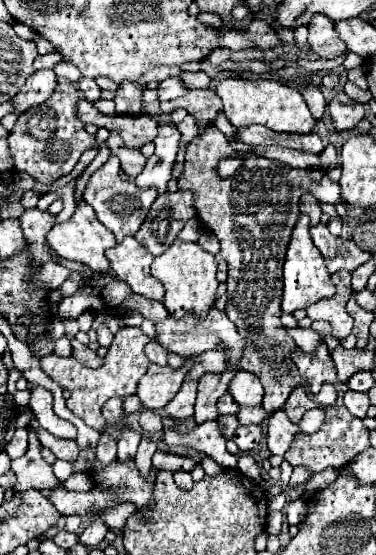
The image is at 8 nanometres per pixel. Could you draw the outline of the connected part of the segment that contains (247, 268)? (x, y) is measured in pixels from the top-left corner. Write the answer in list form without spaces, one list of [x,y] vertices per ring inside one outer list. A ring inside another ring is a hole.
[[[208,125],[204,133],[196,135],[194,141],[186,149],[186,163],[184,163],[184,173],[178,179],[180,189],[192,189],[196,195],[196,211],[200,215],[200,221],[210,229],[218,241],[220,241],[220,255],[228,263],[228,305],[226,305],[226,315],[236,323],[240,335],[246,339],[246,347],[240,359],[240,369],[252,371],[254,375],[260,377],[264,385],[264,401],[262,407],[270,413],[280,409],[292,389],[302,385],[302,379],[298,377],[298,369],[292,361],[292,353],[296,351],[294,339],[288,335],[288,329],[282,325],[280,315],[280,303],[282,303],[282,265],[284,265],[284,255],[286,247],[290,241],[292,227],[298,219],[298,199],[302,193],[312,191],[312,195],[318,201],[326,203],[342,203],[340,195],[340,185],[330,181],[328,175],[322,169],[294,169],[288,165],[276,165],[276,167],[252,167],[256,159],[252,159],[250,153],[236,153],[224,133]],[[240,155],[244,165],[232,175],[232,177],[220,177],[218,175],[218,163],[226,157],[236,157]]]

